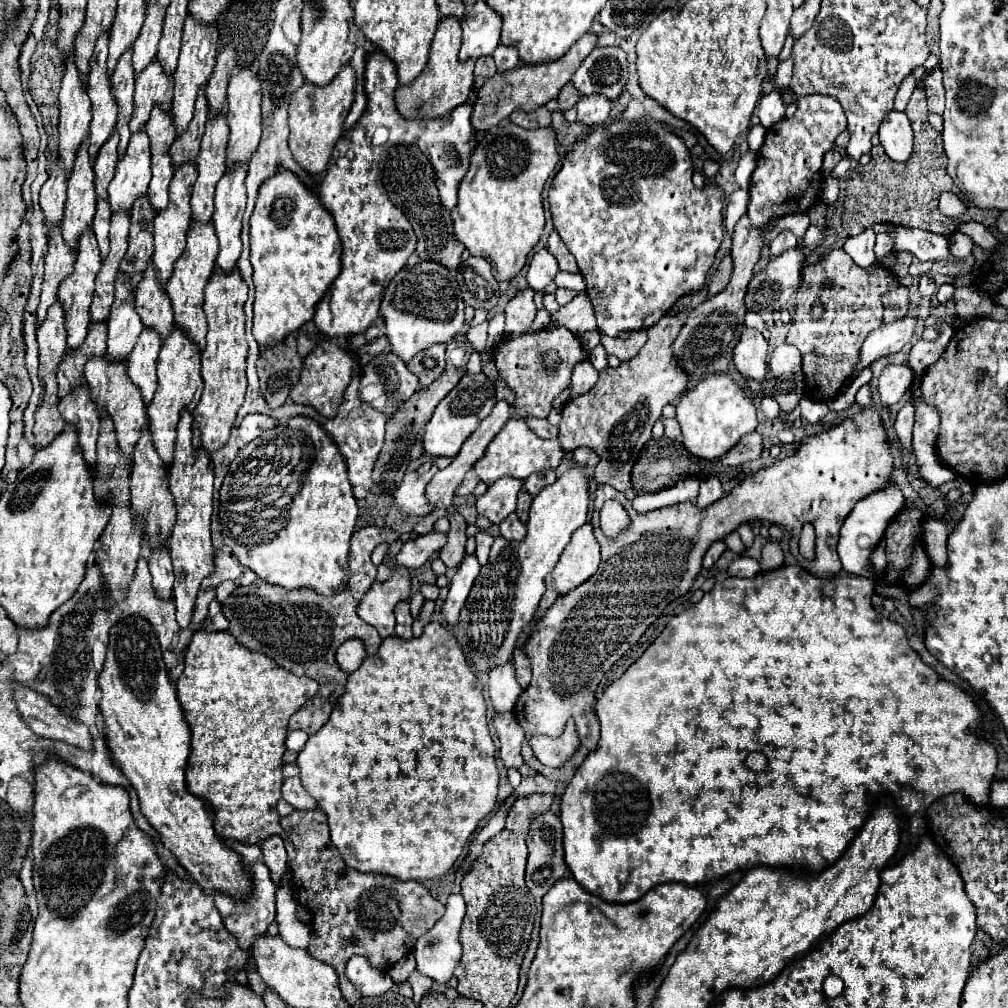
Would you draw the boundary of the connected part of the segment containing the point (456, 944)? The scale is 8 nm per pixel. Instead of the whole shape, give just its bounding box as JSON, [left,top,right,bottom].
[414,894,466,984]

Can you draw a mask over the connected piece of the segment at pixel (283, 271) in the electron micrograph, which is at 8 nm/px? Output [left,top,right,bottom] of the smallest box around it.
[250,170,342,348]

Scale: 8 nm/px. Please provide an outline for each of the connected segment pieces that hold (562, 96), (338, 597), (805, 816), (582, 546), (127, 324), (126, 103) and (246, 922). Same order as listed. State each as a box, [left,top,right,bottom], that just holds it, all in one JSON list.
[[558,82,580,110],[224,526,398,734],[560,564,998,904],[544,520,600,594],[108,274,142,362],[112,50,134,156],[214,864,276,950]]

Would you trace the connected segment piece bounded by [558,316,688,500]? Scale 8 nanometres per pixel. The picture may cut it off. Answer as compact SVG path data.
M664 316L660 322L648 328L648 340L642 350L618 368L600 370L598 384L584 396L570 400L562 408L562 420L558 424L558 440L564 450L574 450L580 446L598 452L600 462L594 470L594 480L598 484L610 484L622 492L628 500L636 494L630 484L630 470L636 462L644 444L652 438L652 426L662 416L662 408L676 400L688 388L688 374L680 368L672 344L682 328L680 318Z

